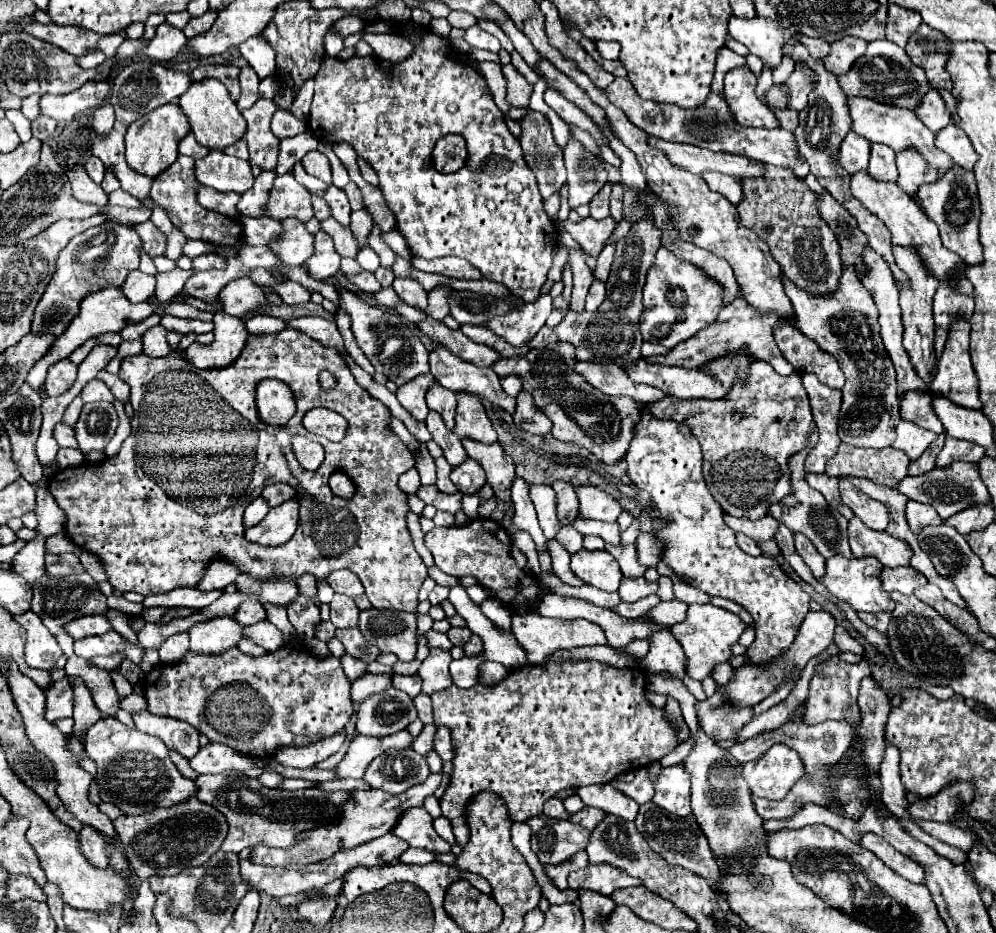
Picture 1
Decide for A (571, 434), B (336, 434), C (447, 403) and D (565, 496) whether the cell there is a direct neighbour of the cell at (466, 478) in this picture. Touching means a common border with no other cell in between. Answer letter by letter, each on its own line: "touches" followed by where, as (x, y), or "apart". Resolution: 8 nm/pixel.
A: apart
B: apart
C: apart
D: apart

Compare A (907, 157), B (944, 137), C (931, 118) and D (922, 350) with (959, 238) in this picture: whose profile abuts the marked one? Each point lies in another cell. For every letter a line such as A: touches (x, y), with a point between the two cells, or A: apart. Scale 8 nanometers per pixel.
A: touches (926, 183)
B: touches (964, 166)
C: apart
D: apart

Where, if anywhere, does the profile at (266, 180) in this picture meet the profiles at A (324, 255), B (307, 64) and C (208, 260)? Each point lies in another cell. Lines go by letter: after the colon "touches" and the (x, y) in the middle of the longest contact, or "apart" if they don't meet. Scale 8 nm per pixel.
A: apart
B: apart
C: apart

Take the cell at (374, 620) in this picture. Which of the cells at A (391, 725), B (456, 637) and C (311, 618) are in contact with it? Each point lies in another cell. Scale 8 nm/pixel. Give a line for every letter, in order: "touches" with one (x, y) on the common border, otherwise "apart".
A: apart
B: apart
C: apart

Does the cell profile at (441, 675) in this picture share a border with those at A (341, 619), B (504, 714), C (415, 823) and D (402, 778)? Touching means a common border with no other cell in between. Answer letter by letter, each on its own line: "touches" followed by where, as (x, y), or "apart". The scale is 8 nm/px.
A: apart
B: touches (441, 690)
C: apart
D: apart

